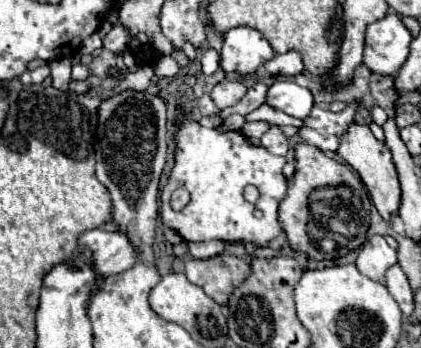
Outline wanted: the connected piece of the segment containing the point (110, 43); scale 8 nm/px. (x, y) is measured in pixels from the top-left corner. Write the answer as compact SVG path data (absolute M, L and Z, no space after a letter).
M112 25L112 29L104 37L104 49L112 53L122 53L126 47L126 33L120 25Z

